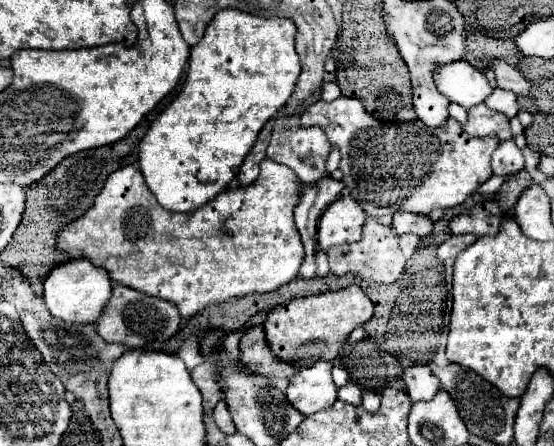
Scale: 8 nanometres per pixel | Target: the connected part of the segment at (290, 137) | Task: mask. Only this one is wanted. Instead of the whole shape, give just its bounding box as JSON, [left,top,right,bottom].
[267,111,331,184]

